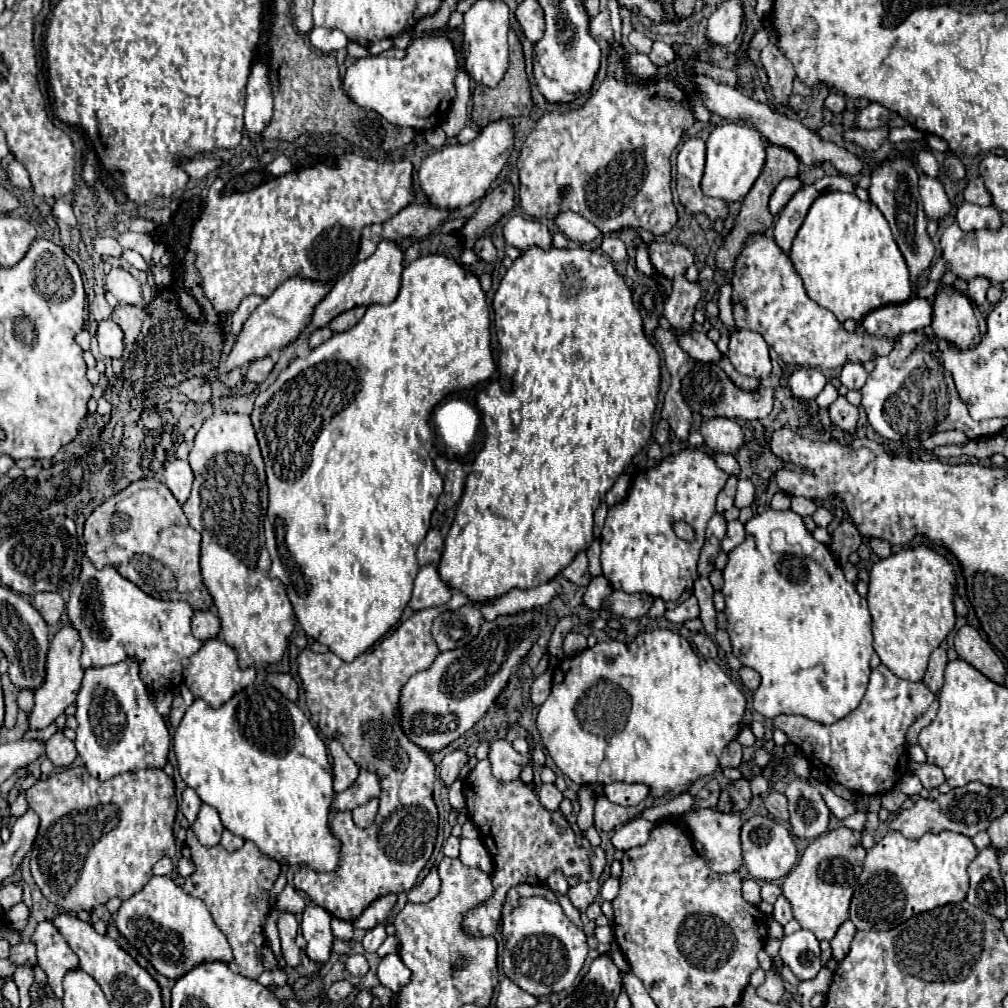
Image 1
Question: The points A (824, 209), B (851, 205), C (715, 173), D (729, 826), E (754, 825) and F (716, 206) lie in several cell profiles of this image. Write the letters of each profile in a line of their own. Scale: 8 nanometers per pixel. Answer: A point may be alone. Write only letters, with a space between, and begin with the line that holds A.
A B
C
D
E
F

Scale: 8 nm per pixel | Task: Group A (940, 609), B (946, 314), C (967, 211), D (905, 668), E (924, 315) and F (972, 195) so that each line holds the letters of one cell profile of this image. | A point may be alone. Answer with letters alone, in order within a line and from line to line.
A D
B
C
E
F

